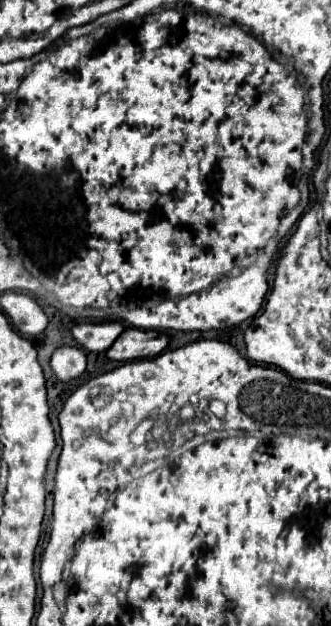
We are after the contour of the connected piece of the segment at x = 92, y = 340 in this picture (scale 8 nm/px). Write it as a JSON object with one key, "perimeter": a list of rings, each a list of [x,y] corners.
{"perimeter":[[[103,321],[103,323],[79,323],[71,329],[71,333],[85,349],[101,353],[115,343],[115,339],[123,333],[123,329],[125,327],[119,321]]]}

